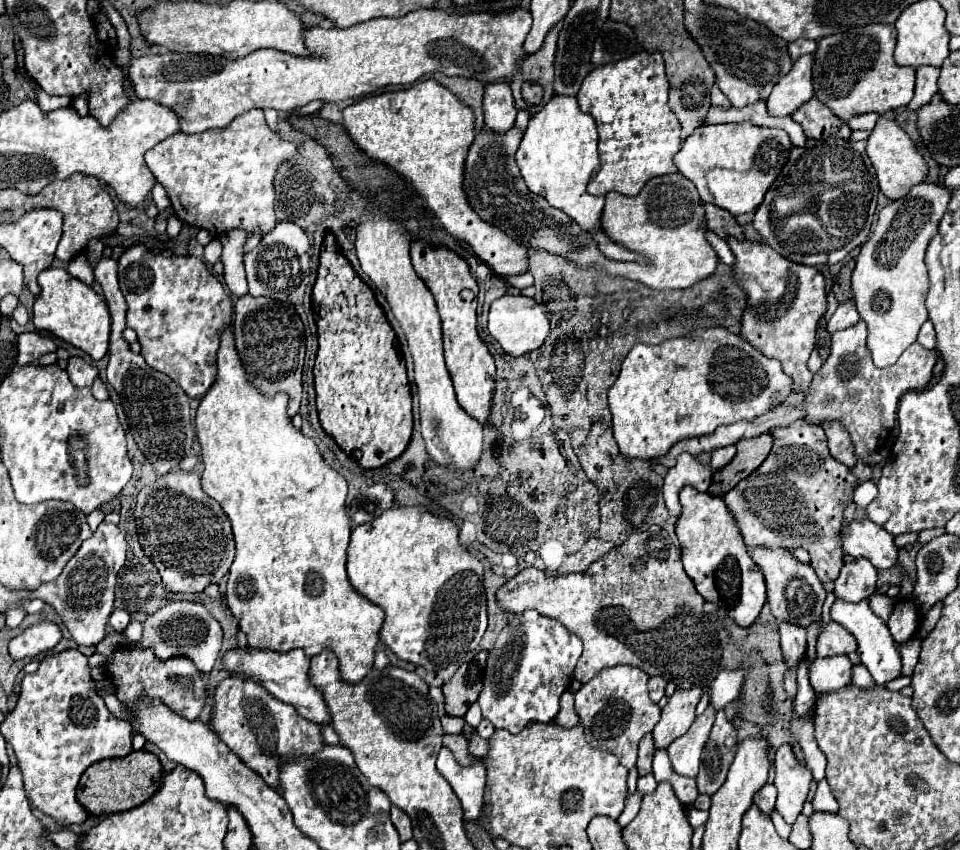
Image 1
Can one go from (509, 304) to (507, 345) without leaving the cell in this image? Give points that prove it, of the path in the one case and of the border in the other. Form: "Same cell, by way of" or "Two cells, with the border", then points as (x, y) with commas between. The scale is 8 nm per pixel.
Same cell, by way of (509, 325)

